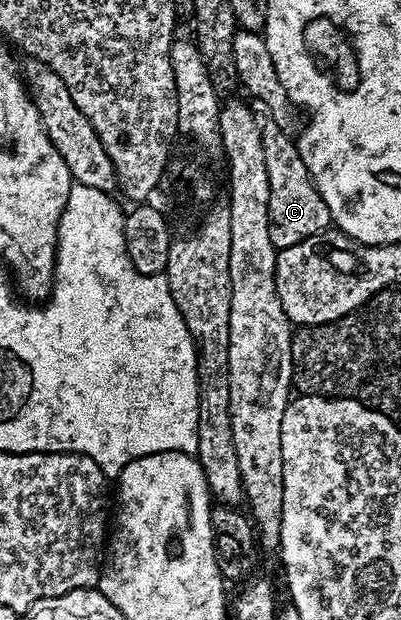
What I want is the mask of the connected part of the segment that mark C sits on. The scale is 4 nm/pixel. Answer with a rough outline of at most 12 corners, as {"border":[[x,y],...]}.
{"border":[[251,107],[267,164],[271,242],[331,224],[294,137]]}

